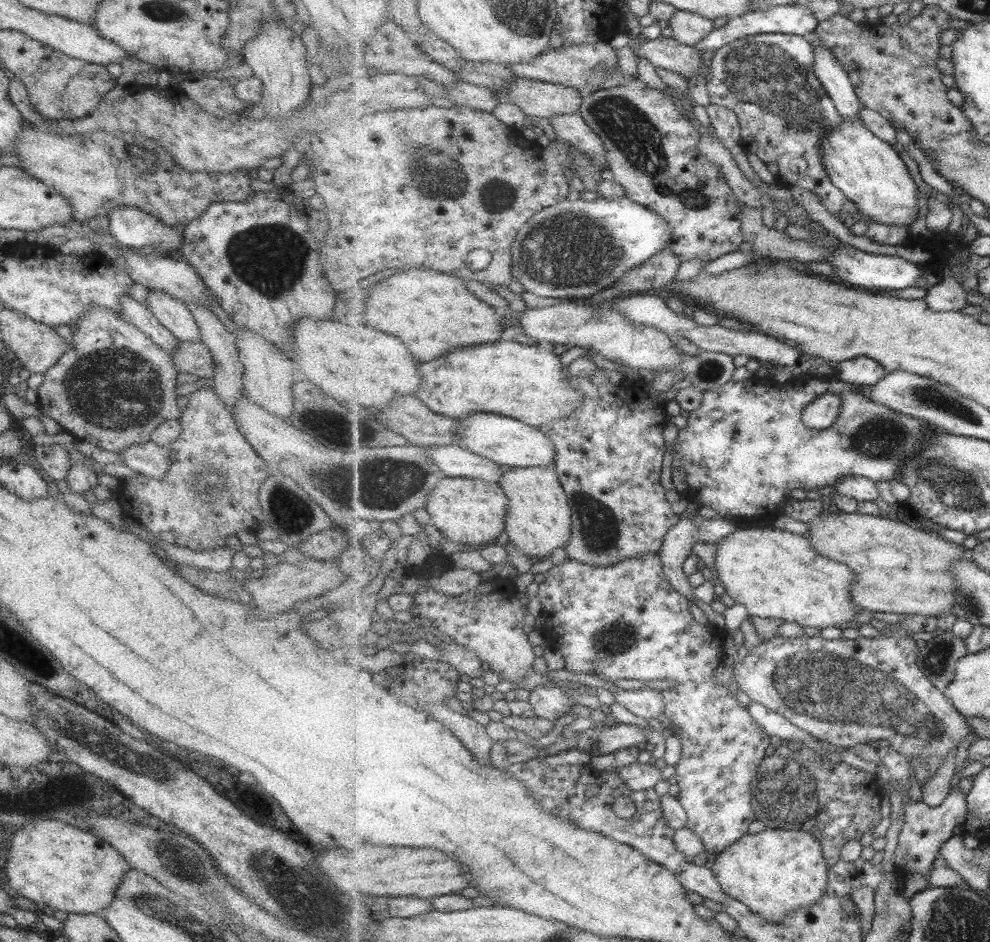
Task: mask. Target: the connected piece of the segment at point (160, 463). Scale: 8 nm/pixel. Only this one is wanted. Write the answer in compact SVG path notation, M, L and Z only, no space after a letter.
M148 441L142 444L131 445L119 452L121 462L139 475L159 480L167 473L171 451Z

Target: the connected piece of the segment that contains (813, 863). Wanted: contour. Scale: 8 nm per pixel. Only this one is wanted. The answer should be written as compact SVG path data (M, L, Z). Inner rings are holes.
M768 827L761 832L743 836L737 843L719 854L712 865L717 881L731 899L743 901L743 904L750 906L753 913L759 913L763 919L771 923L785 921L787 915L795 913L797 909L817 905L830 888L830 867L824 856L821 841L811 833Z

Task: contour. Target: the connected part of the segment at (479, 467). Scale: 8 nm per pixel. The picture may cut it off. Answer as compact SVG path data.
M460 445L428 446L426 455L443 470L444 477L481 478L487 482L500 483L505 473L499 470L495 462L479 456Z

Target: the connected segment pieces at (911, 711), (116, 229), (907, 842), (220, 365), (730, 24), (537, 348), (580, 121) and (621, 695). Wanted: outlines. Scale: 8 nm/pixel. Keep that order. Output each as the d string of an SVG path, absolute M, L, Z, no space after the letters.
M901 614L899 621L895 630L889 624L878 624L882 635L873 639L827 640L803 634L795 638L777 636L768 641L762 640L746 657L735 661L734 680L752 702L759 702L783 715L817 740L849 749L873 740L887 740L903 756L922 759L930 767L929 775L922 784L924 787L941 768L946 754L967 738L971 724L967 724L968 716L960 714L952 700L935 687L918 665L921 648L912 634L937 631L937 617Z
M119 206L106 212L109 233L123 247L134 250L141 246L160 243L158 252L163 254L177 250L182 243L182 234L144 210L131 206Z
M957 785L950 791L949 796L938 807L932 807L923 801L908 798L905 806L905 817L896 850L895 863L904 865L910 871L919 873L929 884L929 872L932 871L933 862L937 860L942 844L960 832L960 826L964 826L968 817L967 794L961 792Z
M185 301L184 305L191 313L191 316L193 316L193 320L199 331L200 341L206 345L209 354L211 355L214 364L214 371L211 376L211 386L215 391L215 396L217 396L217 398L221 400L223 406L232 413L233 404L243 396L243 392L240 392L240 390L243 389L242 376L244 371L240 360L238 359L234 336L227 332L213 312L206 309L202 304L199 304L197 301L193 301L192 303Z
M801 4L777 6L757 12L749 10L744 15L729 18L725 25L716 28L710 35L701 40L700 43L697 43L694 49L701 54L703 54L703 50L715 50L716 52L722 46L731 44L734 40L758 34L783 33L809 38L819 23L820 21L815 18L814 12L811 12L810 8Z
M513 338L455 349L449 355L419 364L422 387L416 396L442 416L462 421L471 414L495 414L539 427L565 420L579 412L585 394L567 385L569 374L561 371L561 360L546 345L521 344Z
M578 112L552 116L549 121L558 140L566 140L587 154L593 160L593 164L599 166L601 170L607 166L603 141Z
M640 688L635 691L617 689L612 692L613 699L632 714L644 719L657 718L666 711L666 702L663 693L659 690L645 690Z

